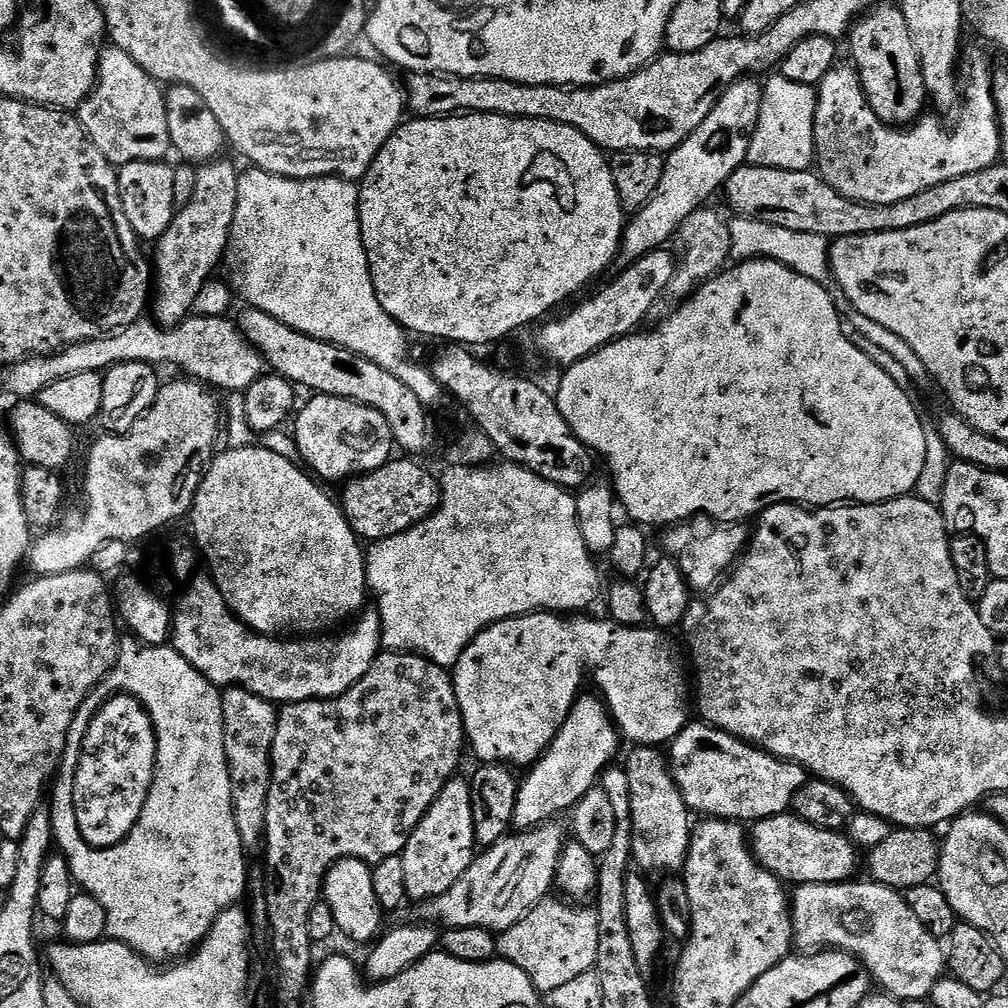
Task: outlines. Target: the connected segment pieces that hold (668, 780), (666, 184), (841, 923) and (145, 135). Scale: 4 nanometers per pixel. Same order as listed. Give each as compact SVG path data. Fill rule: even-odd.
M636 746L631 749L628 761L622 764L629 776L630 814L632 815L632 859L635 867L644 872L676 874L688 858L692 841L693 821L688 821L690 809L682 798L672 776L670 760L659 747Z
M741 78L710 110L706 122L690 134L677 148L667 153L660 189L646 202L642 211L635 213L625 223L624 239L620 242L621 265L633 264L648 252L665 247L668 239L680 231L682 222L698 209L705 207L712 195L723 189L724 183L734 170L745 167L748 159L748 141L756 128L764 93L761 81L756 78Z
M875 882L856 884L802 884L791 893L792 934L794 944L800 950L835 950L849 952L868 970L877 985L893 1000L927 1001L934 986L946 976L946 948L922 922L918 922L914 910L899 891Z
M108 46L101 51L96 87L78 109L78 119L86 135L113 166L135 160L163 161L172 148L166 126L165 89L153 80L121 48Z

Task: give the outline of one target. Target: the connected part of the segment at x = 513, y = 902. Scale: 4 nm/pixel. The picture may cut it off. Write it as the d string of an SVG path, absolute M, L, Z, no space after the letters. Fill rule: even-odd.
M549 822L536 826L531 831L513 831L507 836L503 836L499 842L490 849L481 851L476 859L450 886L446 894L442 894L436 900L420 902L415 905L415 919L420 922L427 922L432 926L443 926L444 928L461 928L462 926L478 926L494 933L505 932L510 926L522 922L534 906L538 906L541 900L549 895L548 891L553 891L556 882L556 871L560 856L564 853L566 837L564 828L558 824L560 822Z

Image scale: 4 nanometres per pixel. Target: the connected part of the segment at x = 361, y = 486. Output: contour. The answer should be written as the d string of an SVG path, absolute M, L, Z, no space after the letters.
M393 458L378 470L365 472L349 479L343 485L344 516L350 526L364 542L385 540L394 534L402 534L428 516L433 516L440 507L442 484L412 458Z

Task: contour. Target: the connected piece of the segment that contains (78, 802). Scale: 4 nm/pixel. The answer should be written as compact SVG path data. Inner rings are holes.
M111 696L86 730L74 778L76 821L86 843L113 848L126 839L142 814L155 769L156 731L144 705L135 696Z

